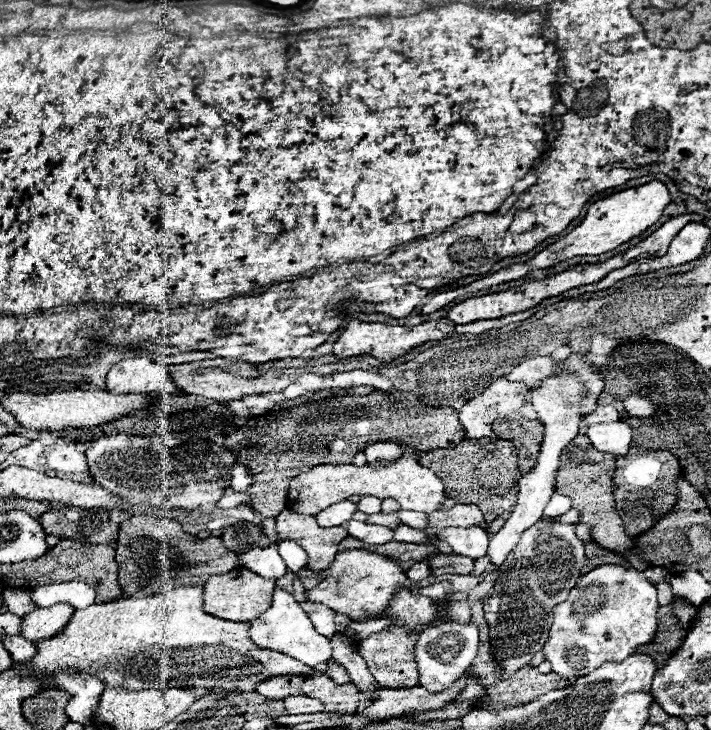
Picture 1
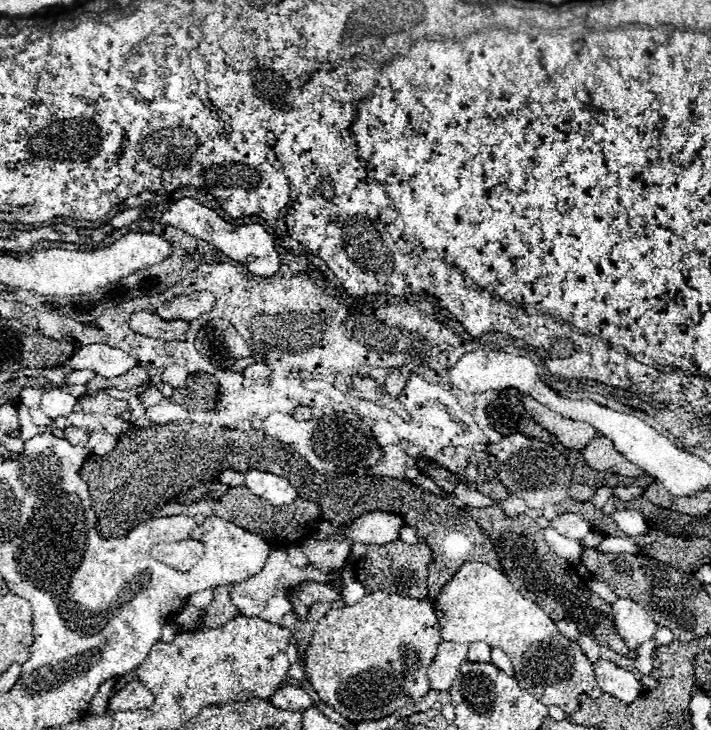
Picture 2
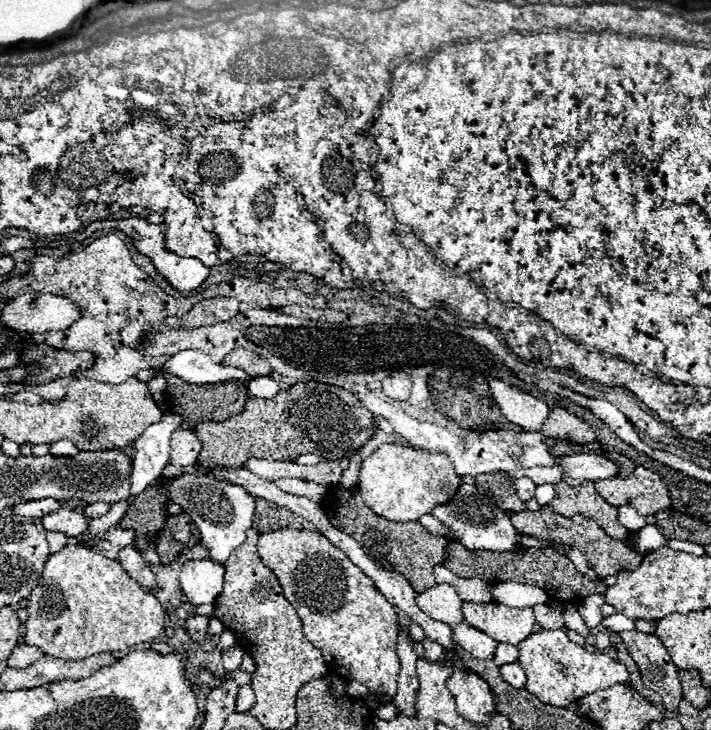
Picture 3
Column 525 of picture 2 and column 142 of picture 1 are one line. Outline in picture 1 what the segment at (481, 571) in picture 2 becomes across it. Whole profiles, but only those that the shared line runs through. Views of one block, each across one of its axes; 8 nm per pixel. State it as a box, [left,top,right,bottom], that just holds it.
[26,586,316,692]

